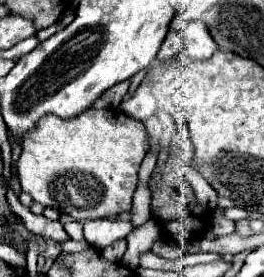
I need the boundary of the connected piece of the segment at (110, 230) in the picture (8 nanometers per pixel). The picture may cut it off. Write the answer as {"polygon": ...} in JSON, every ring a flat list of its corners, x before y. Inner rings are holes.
{"polygon":[[117,219,85,221,83,233,91,247,103,249,117,239,125,239,131,233,131,221,117,221]]}

